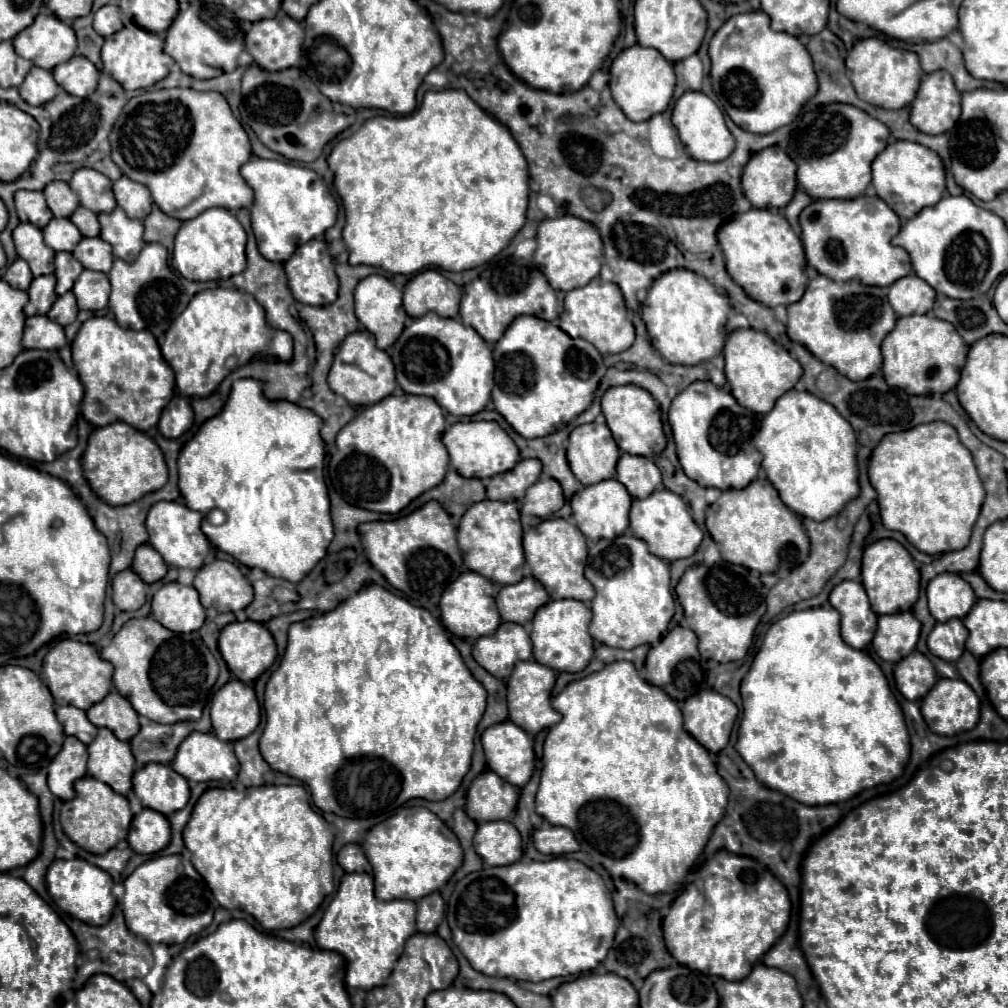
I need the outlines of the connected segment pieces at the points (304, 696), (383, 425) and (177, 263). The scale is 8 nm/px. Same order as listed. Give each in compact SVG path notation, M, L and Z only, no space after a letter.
M366 585L360 593L340 603L336 609L290 625L286 653L280 661L280 667L272 673L266 685L264 709L266 727L260 737L260 753L272 769L304 781L314 805L321 812L336 813L340 817L382 817L394 815L394 811L408 799L420 797L434 801L436 797L436 801L442 801L460 787L462 777L470 769L476 727L486 709L486 693L484 687L472 677L470 669L464 665L458 649L446 637L442 623L434 619L430 611L414 607L406 599L382 589L380 585Z
M390 395L346 423L336 435L336 451L330 459L330 481L336 493L350 505L376 511L376 513L400 513L422 493L438 487L444 481L448 469L448 451L442 443L444 433L442 407L432 397L416 395Z
M206 209L198 217L184 221L174 243L172 267L190 281L214 281L228 279L242 273L246 267L246 231L240 221L228 209Z

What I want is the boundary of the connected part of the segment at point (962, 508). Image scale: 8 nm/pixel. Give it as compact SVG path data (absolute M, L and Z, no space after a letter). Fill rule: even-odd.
M936 421L886 435L872 451L868 475L878 491L882 523L900 531L916 549L938 555L968 545L986 491L970 451L960 443L952 425Z

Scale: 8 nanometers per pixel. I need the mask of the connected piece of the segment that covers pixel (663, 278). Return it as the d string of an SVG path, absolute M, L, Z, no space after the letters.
M672 269L664 275L660 275L646 297L646 303L642 305L642 319L646 323L650 341L656 351L662 353L662 357L674 365L698 365L702 361L708 361L722 353L724 341L726 341L726 321L728 321L730 301L728 295L720 293L706 277L688 271L688 269Z

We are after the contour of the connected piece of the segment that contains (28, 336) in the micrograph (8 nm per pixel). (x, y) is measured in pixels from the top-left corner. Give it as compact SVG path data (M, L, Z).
M34 315L26 319L24 325L24 349L62 349L66 345L64 327L56 325L56 321L48 319L46 315Z

